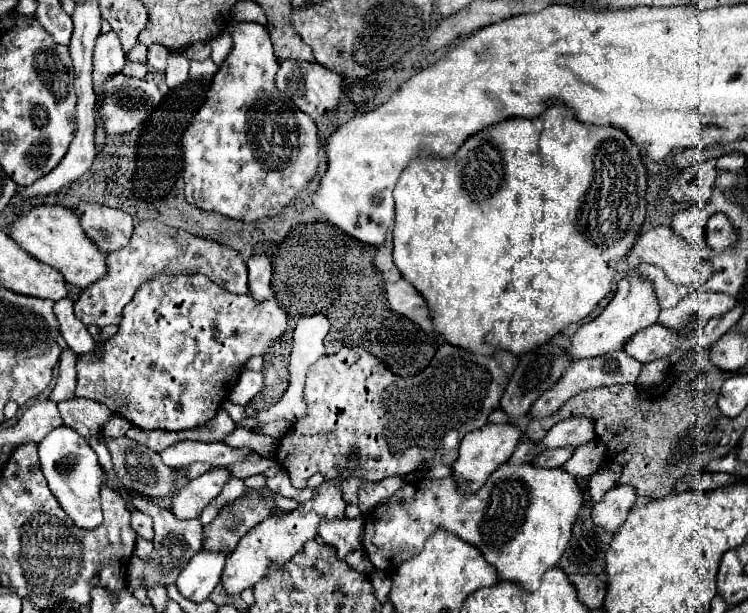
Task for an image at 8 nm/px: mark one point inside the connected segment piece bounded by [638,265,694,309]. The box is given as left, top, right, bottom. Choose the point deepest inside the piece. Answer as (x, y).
(668, 295)

